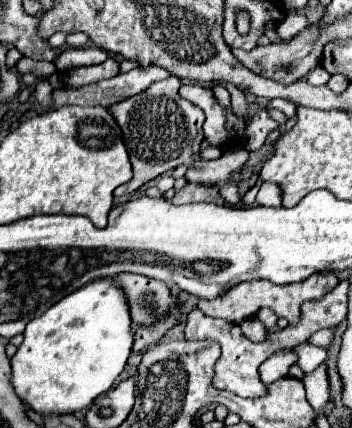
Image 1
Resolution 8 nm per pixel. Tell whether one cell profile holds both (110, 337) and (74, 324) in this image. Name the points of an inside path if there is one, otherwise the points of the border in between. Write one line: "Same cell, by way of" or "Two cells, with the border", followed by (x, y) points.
Same cell, by way of (93, 334)

